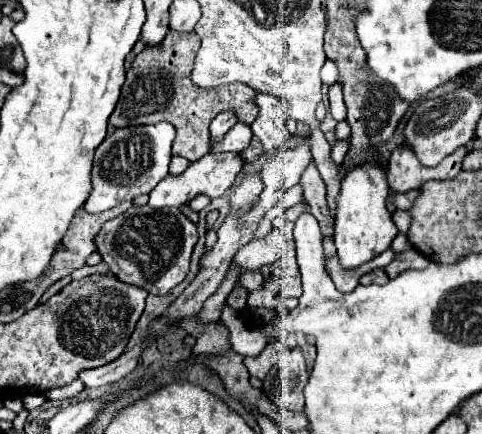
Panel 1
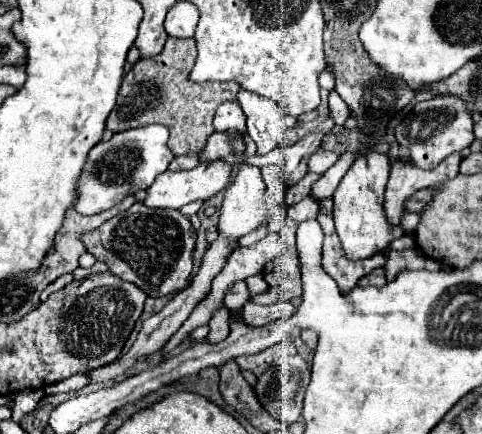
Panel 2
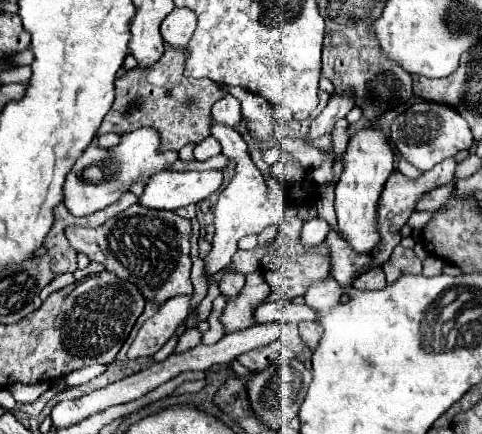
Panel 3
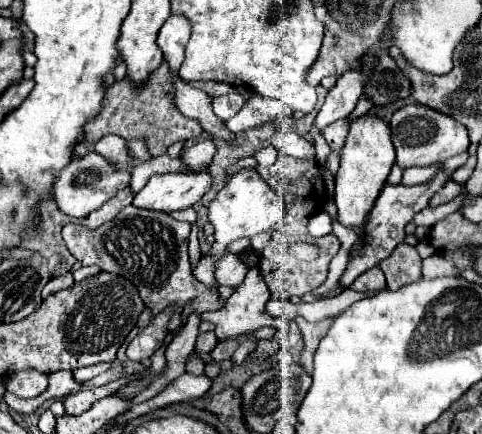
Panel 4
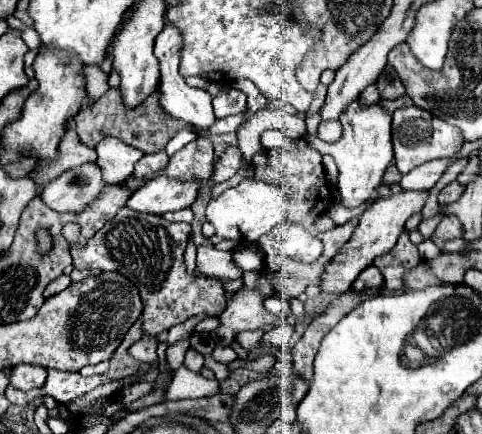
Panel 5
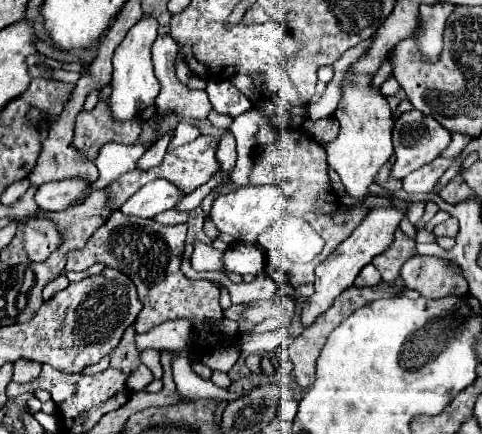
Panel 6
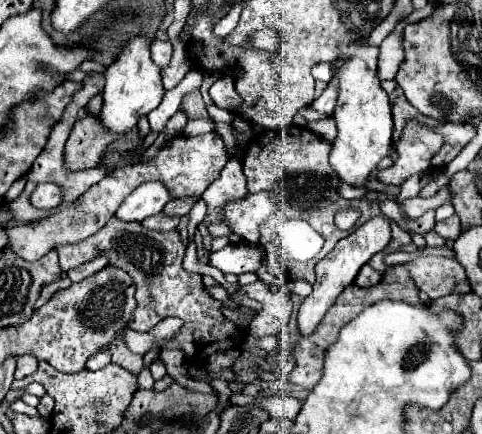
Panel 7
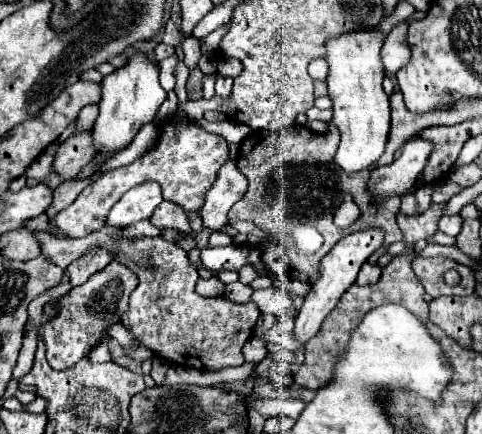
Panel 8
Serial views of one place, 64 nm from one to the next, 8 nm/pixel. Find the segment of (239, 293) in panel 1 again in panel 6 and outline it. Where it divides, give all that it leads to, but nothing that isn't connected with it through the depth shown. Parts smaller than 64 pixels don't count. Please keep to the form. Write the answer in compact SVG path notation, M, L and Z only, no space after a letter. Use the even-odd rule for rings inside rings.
M194 242L194 252L192 252L192 268L202 272L202 270L214 270L214 272L226 272L222 266L222 252L206 246L202 242Z

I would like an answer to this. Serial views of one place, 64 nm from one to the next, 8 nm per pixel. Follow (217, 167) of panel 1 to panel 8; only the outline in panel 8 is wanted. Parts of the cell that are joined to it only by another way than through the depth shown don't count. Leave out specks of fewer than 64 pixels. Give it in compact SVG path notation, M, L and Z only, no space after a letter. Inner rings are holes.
M140 184L126 192L108 212L106 224L114 228L128 228L134 222L148 220L156 206L162 202L158 184Z

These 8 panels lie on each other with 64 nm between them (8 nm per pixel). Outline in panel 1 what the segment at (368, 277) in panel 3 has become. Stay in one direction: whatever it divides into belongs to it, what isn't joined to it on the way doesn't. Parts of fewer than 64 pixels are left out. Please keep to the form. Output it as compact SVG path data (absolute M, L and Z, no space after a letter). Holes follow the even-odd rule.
M376 268L376 270L372 270L372 272L368 272L366 276L360 278L360 284L364 284L364 286L368 286L368 284L386 284L386 282L388 282L388 276L382 268Z

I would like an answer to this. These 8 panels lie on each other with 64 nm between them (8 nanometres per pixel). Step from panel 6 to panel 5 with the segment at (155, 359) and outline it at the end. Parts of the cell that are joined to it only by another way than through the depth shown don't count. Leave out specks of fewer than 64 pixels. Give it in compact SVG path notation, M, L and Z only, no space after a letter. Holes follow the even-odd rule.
M144 334L138 342L130 347L129 353L140 362L148 362L150 366L156 366L156 360L158 360L156 346L158 346L158 342L150 334Z

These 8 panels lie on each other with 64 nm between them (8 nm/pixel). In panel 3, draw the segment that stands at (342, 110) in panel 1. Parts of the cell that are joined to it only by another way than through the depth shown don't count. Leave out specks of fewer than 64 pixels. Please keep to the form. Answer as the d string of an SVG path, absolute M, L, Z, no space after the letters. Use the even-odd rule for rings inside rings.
M338 120L334 130L332 130L332 156L334 156L334 162L338 162L346 150L346 144L348 144L348 120Z

